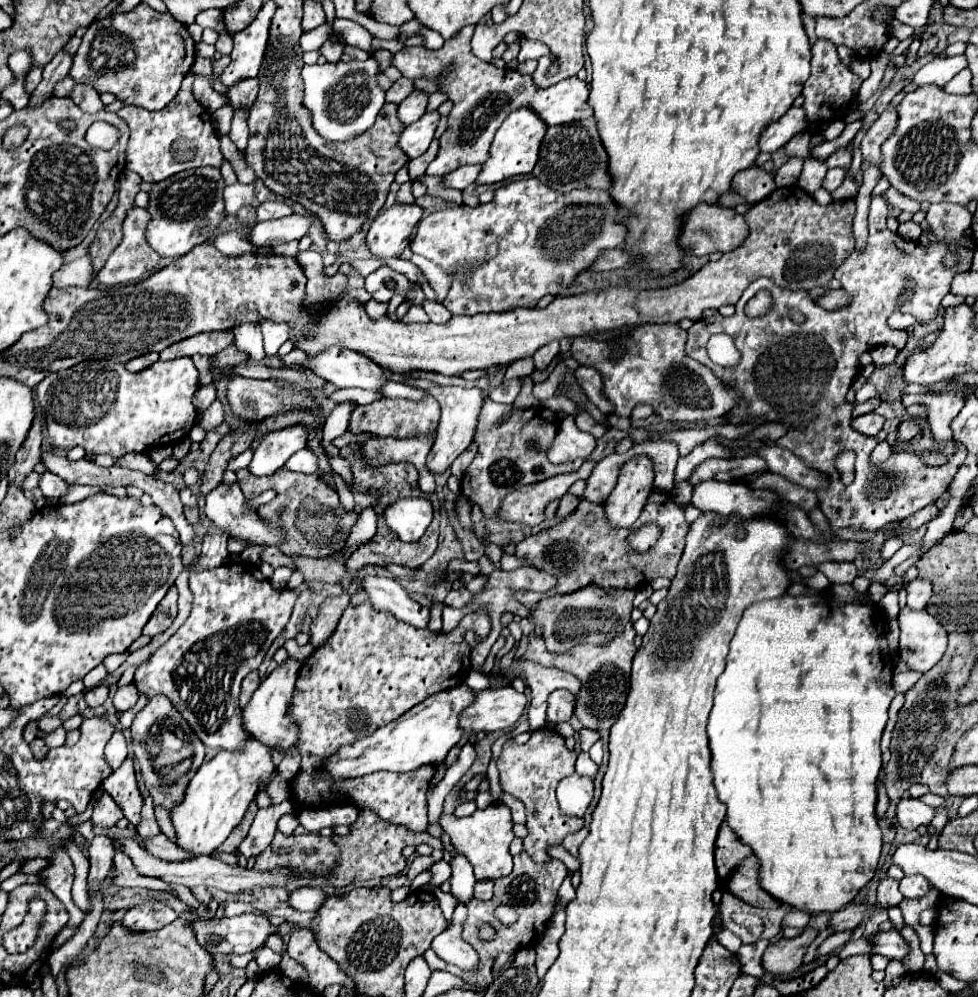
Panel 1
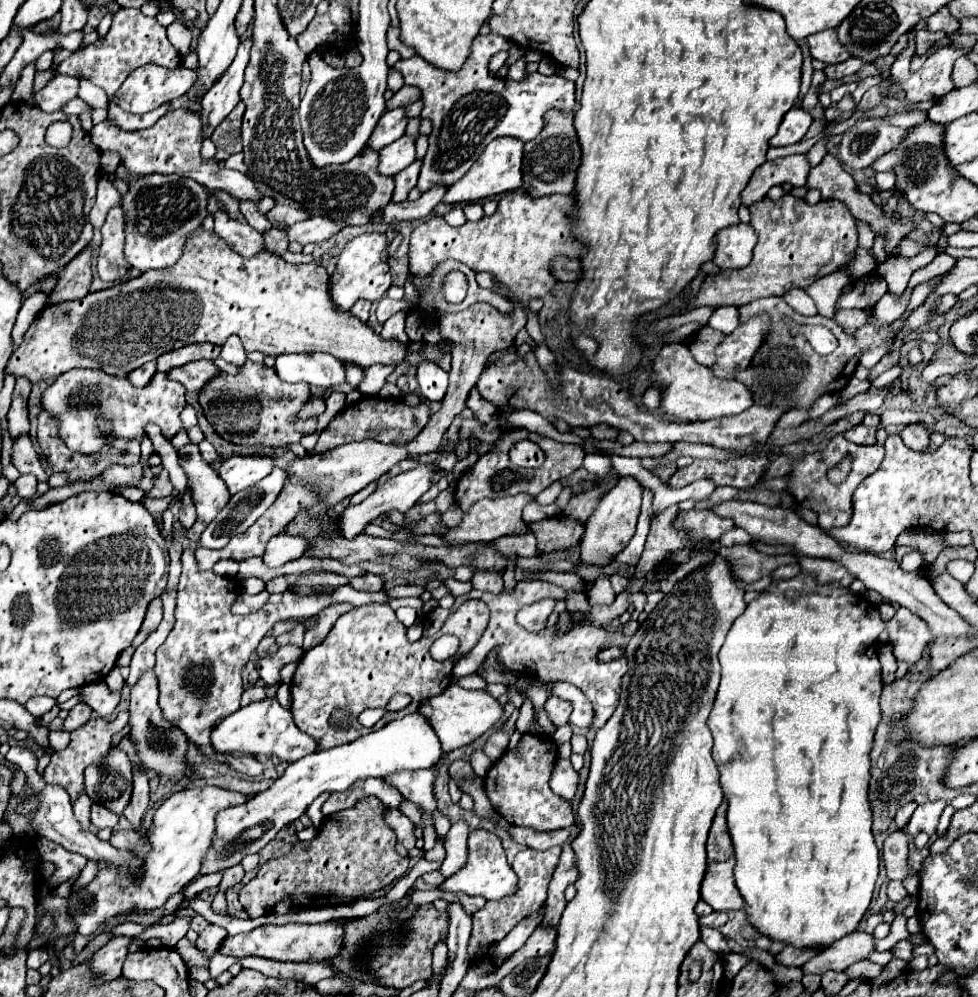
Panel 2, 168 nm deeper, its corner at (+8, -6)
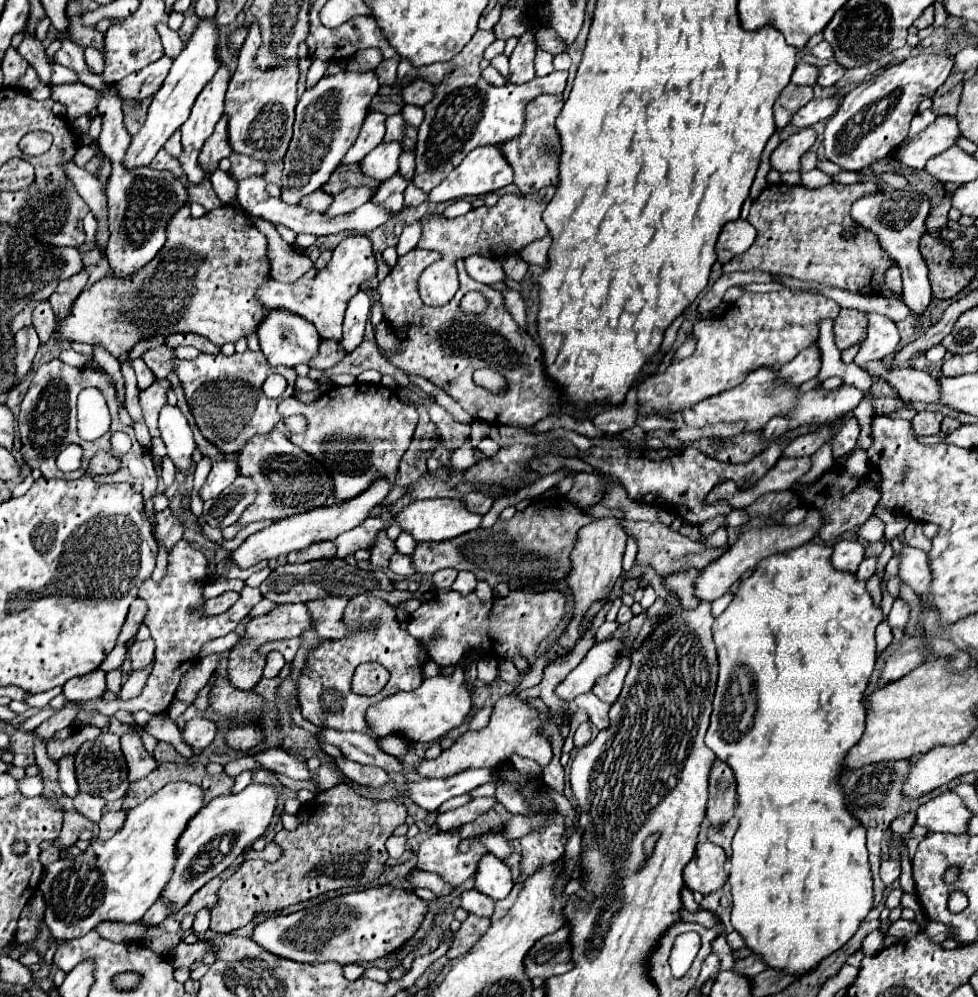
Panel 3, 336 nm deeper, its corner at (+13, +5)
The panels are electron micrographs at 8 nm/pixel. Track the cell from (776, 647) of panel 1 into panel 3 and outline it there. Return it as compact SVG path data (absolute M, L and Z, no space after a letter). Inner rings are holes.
M805 543L797 549L769 555L759 561L753 573L739 583L737 593L733 595L729 607L713 623L713 639L717 645L719 657L719 681L713 699L711 725L705 735L705 744L721 761L725 761L737 779L737 795L741 809L741 825L733 837L733 855L731 855L731 925L743 937L745 947L749 947L769 969L779 969L783 975L803 977L813 971L825 957L839 951L859 929L861 921L873 909L873 879L867 861L865 847L865 827L851 817L843 805L843 789L837 783L841 773L841 761L845 753L861 739L865 729L865 707L861 703L867 689L869 677L875 665L875 627L883 621L881 607L877 607L865 587L865 581L859 581L855 573L833 569L831 565L833 549L821 543Z

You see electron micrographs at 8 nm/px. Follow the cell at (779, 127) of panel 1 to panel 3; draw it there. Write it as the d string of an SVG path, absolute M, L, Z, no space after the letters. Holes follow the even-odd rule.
M829 97L829 99L813 99L809 101L805 107L801 107L795 115L793 115L793 121L791 125L803 129L803 127L811 127L819 121L825 121L829 117L835 115L839 107L839 99L835 97Z

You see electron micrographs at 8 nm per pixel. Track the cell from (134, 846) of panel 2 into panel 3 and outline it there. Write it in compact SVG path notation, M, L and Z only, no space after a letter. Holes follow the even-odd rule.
M109 811L101 817L99 821L99 839L109 839L113 833L117 833L117 829L121 829L125 821L125 813L123 811Z

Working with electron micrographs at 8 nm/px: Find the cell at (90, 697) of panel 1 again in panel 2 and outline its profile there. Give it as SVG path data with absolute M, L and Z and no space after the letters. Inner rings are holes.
M82 702L76 704L76 706L70 710L68 718L64 720L64 730L66 730L66 732L72 732L72 730L80 728L82 724L88 722L90 716L92 716L92 708L90 708L88 704L82 704Z

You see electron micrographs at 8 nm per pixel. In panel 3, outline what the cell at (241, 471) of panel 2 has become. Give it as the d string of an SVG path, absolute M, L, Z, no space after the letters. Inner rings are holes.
M223 459L223 461L215 461L211 467L211 473L207 477L207 481L203 483L203 487L197 491L201 501L213 499L217 497L225 487L229 487L235 479L239 477L239 467L233 459Z

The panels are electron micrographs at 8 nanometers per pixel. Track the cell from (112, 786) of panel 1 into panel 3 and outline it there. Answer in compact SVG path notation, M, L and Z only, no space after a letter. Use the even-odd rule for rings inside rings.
M101 733L97 739L85 741L75 753L75 775L77 775L79 791L95 797L103 797L107 801L121 799L129 789L129 779L127 779L125 757L119 747L119 737L113 733Z

